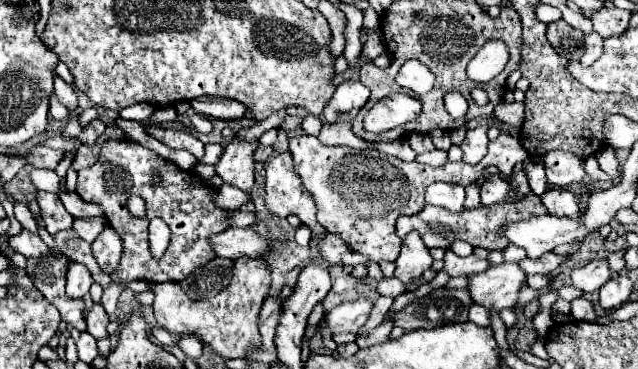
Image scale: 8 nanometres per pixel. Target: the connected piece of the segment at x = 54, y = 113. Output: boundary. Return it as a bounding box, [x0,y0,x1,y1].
[49,93,69,119]

